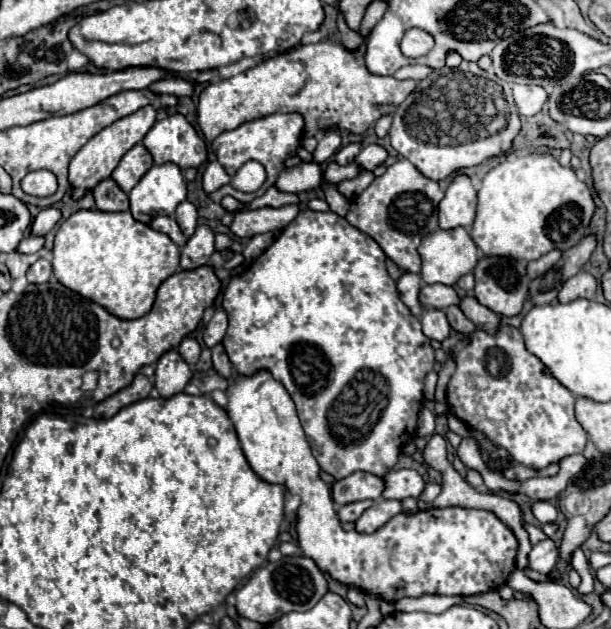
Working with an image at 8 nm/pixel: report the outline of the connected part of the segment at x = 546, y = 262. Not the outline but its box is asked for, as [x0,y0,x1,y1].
[527,251,561,279]

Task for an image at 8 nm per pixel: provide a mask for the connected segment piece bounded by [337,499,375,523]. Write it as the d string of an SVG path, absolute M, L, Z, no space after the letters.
M367 499L367 501L357 501L357 503L343 505L343 507L339 507L337 515L339 515L339 519L341 519L343 523L345 523L345 521L357 521L357 517L361 517L361 513L363 513L365 509L369 509L373 503L375 503L375 501Z

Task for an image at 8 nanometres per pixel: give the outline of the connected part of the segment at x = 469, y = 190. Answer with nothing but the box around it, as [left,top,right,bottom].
[439,175,477,229]

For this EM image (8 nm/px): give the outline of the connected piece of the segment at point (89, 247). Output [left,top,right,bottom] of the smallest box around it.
[53,209,179,319]

